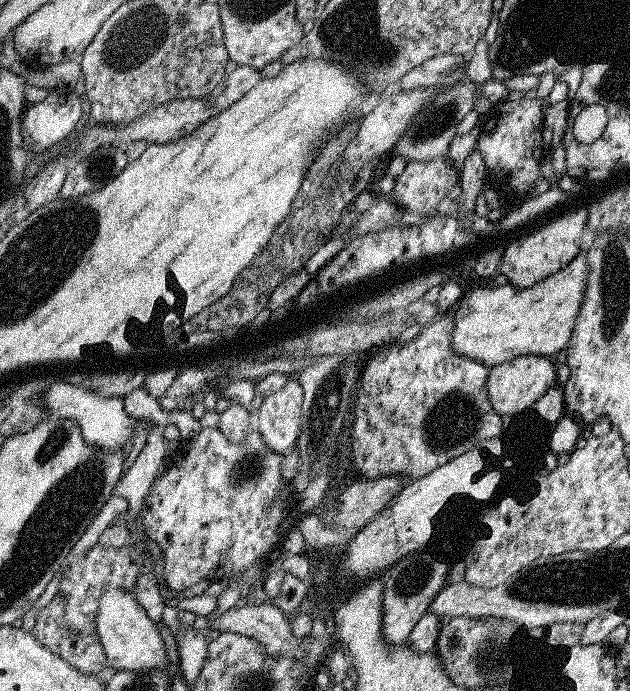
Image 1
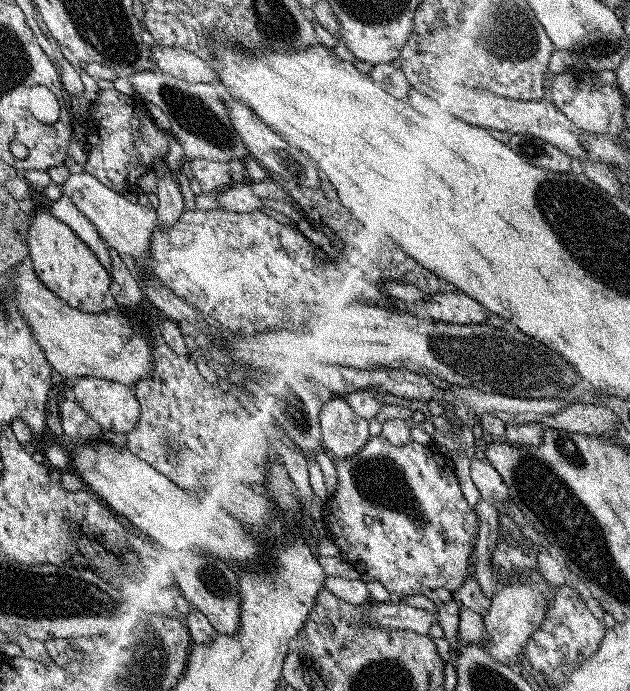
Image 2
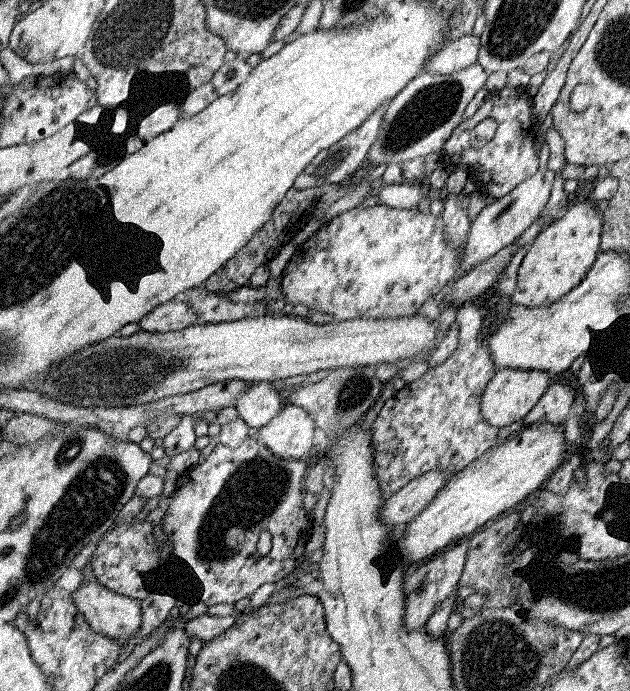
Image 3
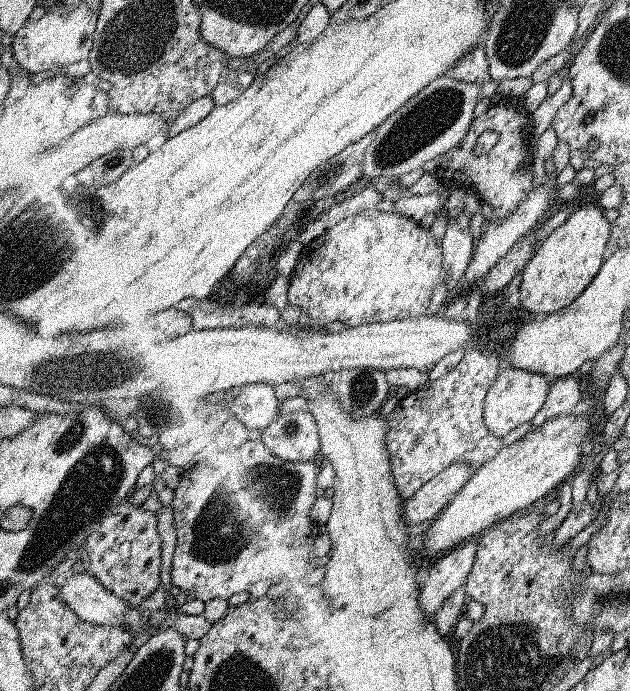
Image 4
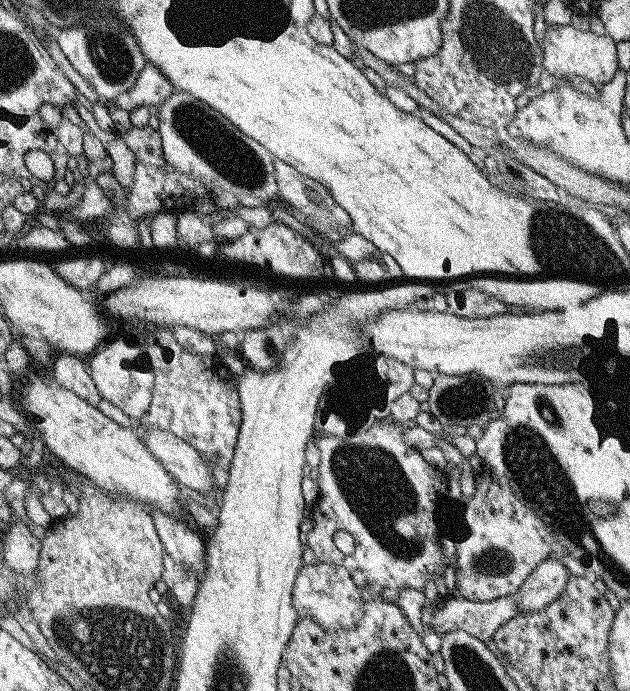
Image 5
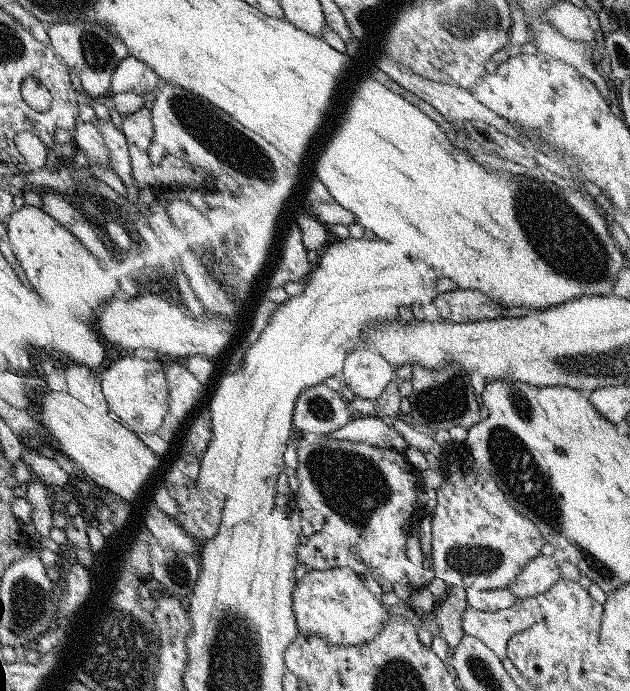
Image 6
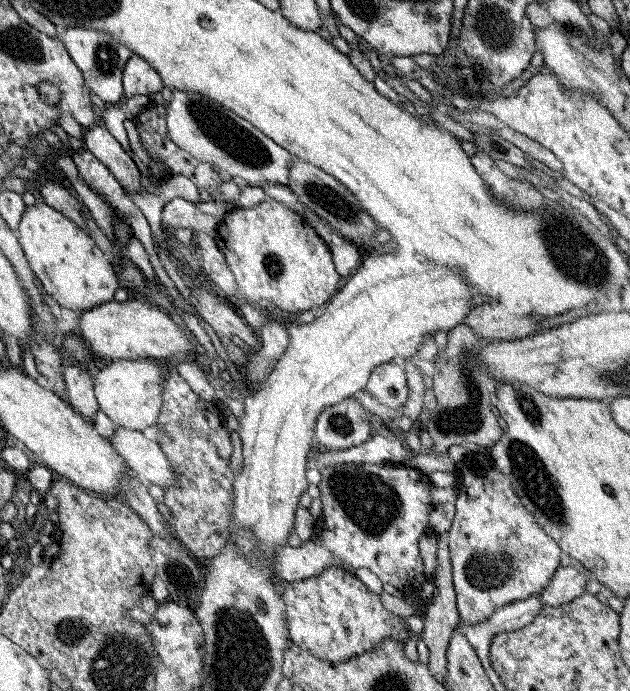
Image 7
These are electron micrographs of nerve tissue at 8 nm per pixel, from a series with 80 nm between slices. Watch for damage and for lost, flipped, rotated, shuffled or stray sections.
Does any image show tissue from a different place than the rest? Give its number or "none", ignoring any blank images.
none

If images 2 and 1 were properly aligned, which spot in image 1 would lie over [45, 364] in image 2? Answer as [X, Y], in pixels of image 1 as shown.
[577, 345]

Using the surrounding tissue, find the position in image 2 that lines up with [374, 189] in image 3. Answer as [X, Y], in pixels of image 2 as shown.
[251, 196]

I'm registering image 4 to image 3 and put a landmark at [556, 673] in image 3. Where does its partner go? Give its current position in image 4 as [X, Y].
[560, 679]

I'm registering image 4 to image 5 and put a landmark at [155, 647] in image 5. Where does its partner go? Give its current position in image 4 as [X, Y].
[478, 661]

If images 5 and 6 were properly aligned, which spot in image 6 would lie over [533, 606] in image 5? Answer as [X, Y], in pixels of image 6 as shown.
[516, 604]

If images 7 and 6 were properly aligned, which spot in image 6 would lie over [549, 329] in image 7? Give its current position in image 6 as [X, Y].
[532, 314]

